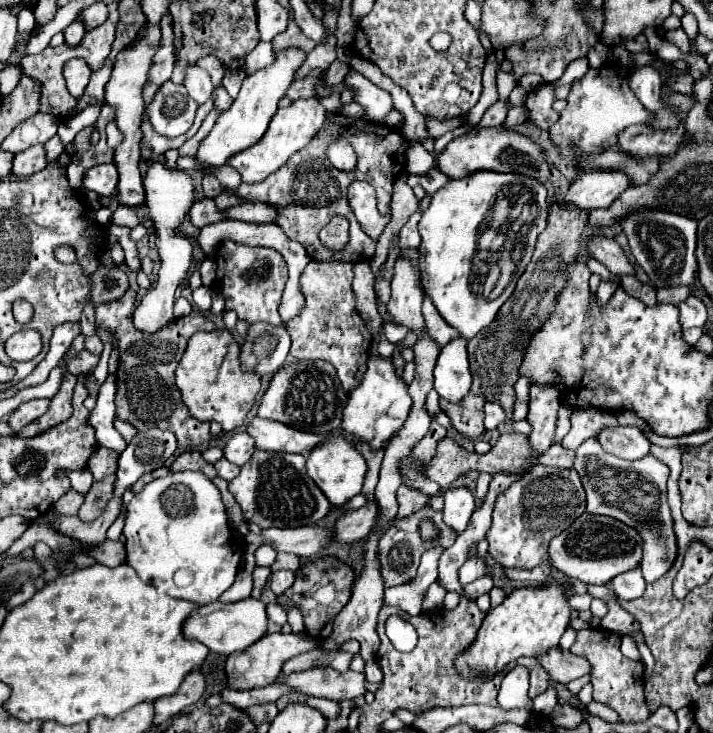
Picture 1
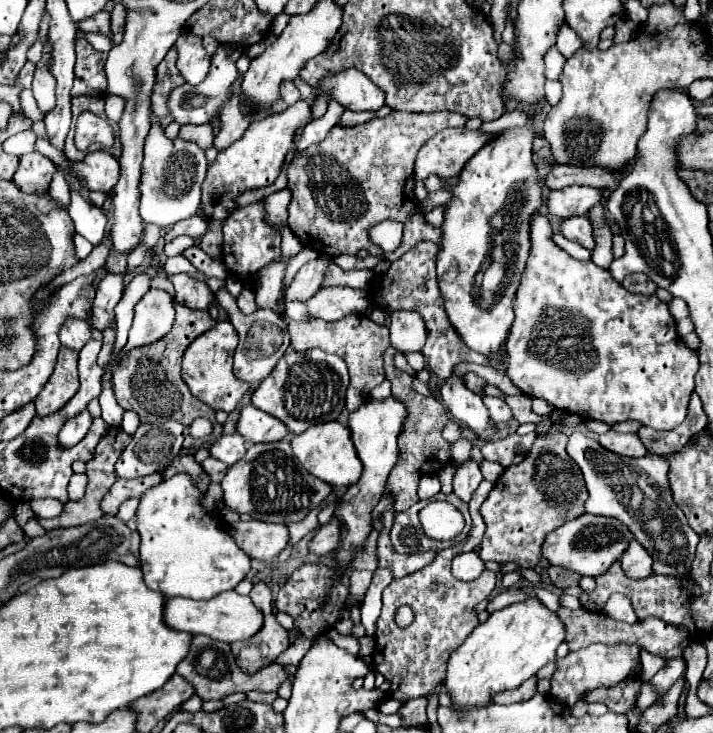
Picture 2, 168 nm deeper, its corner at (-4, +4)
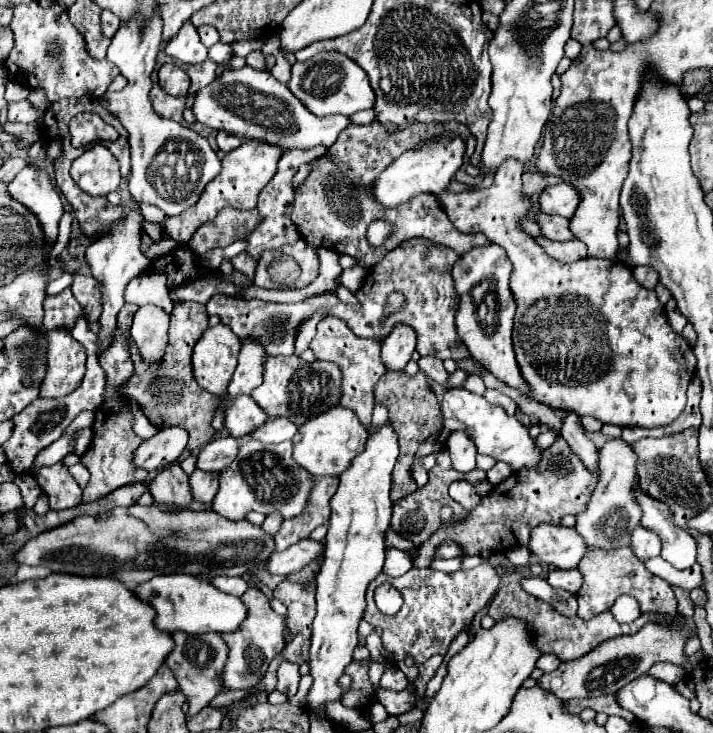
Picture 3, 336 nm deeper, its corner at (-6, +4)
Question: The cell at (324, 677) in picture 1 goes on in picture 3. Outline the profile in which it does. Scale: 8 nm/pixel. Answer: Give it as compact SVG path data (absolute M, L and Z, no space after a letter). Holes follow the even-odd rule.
M184 631L174 633L176 647L168 655L166 665L172 669L180 691L186 695L190 705L190 717L196 715L202 707L206 707L218 693L226 691L224 681L220 681L220 673L224 671L224 665L228 661L228 647L224 645L222 635L218 633L206 633L206 635L190 635Z

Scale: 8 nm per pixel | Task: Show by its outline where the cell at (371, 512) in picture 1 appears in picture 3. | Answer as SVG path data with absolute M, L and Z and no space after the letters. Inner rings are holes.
M304 539L282 553L274 551L272 557L268 559L266 567L270 573L290 575L290 573L304 569L304 565L316 561L316 557L320 557L322 553L324 553L324 543L314 541L314 539Z

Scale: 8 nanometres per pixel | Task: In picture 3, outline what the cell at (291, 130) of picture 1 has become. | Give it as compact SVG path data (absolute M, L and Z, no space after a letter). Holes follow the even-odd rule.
M244 139L240 147L226 153L226 157L222 159L220 175L214 177L206 185L204 193L200 195L200 201L192 209L186 209L184 213L180 213L176 217L166 219L166 223L164 223L166 233L172 239L176 239L178 243L188 243L192 233L200 225L204 225L206 221L212 221L224 207L234 207L234 209L240 209L240 211L254 209L260 191L274 177L276 165L278 165L282 153L284 153L282 149L276 149L276 145L268 145L266 141L248 141L248 139Z

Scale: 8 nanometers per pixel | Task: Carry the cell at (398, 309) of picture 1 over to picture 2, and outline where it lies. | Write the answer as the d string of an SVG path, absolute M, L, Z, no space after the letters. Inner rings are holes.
M396 311L390 315L390 345L400 353L420 351L426 341L426 325L418 313Z

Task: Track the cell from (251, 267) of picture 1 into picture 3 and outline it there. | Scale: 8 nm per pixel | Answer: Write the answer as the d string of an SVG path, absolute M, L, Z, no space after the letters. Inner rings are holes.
M316 147L316 149L292 149L292 151L284 151L284 155L278 161L278 171L276 175L270 179L270 183L262 189L260 197L258 197L258 213L260 213L260 221L256 225L256 229L252 229L250 233L246 233L244 241L248 243L246 253L252 255L254 259L260 259L260 255L266 249L280 249L284 245L292 245L292 241L298 241L300 235L290 219L292 213L292 205L294 205L294 189L292 189L292 177L298 171L298 167L302 163L314 161L318 157L322 157L326 153L326 147Z

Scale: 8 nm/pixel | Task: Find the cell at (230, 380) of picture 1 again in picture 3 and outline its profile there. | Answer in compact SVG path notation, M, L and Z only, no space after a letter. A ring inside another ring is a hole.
M224 323L208 327L194 347L192 375L196 383L214 395L224 395L236 369L240 339Z

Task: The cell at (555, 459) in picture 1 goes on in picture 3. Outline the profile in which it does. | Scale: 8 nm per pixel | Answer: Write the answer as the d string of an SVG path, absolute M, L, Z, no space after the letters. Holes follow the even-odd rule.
M386 371L380 377L380 381L376 383L374 395L376 395L376 401L380 401L388 407L390 423L398 433L400 455L398 455L398 463L392 473L392 501L396 501L398 497L404 497L412 491L410 465L412 465L420 445L424 441L428 441L428 437L432 437L436 431L440 431L440 403L436 401L436 395L430 391L428 377L422 371L418 371L414 377L406 375L404 371L400 371L400 373Z

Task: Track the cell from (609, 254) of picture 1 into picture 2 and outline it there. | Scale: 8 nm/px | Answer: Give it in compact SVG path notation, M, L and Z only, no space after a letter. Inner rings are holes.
M568 217L568 219L564 219L560 223L560 233L570 241L580 243L588 251L594 249L594 237L590 235L590 221L586 221L586 217Z

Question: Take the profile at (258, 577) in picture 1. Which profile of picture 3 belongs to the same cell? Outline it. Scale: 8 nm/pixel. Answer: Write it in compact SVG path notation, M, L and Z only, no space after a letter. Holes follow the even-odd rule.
M248 589L242 595L244 605L248 607L248 617L242 623L240 631L222 635L230 647L228 663L224 667L224 685L226 689L252 689L264 677L270 661L284 649L284 617L272 611L268 597L260 589Z

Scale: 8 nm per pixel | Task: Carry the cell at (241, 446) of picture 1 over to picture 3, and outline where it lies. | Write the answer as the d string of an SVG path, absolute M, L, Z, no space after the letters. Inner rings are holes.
M218 437L200 451L196 467L220 473L236 459L236 453L238 453L238 441L234 437Z

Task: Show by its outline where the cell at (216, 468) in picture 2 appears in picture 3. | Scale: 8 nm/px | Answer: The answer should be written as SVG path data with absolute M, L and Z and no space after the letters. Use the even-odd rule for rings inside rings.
M196 469L190 475L190 485L196 501L210 503L218 491L218 475L216 473L204 473L202 469Z

